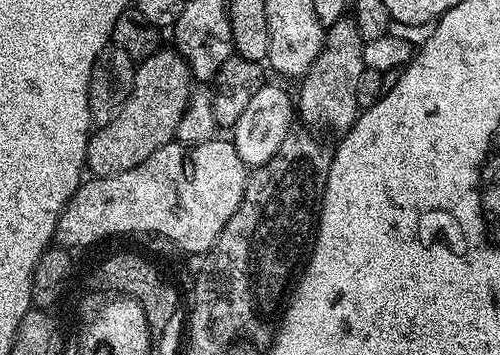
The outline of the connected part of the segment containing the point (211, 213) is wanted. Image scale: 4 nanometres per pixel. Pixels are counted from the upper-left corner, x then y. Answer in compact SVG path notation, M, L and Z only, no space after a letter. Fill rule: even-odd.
M216 136L205 144L184 146L176 140L157 148L149 160L137 164L137 168L129 168L129 172L117 172L104 178L88 177L61 212L54 241L64 247L68 243L92 242L92 239L99 238L100 235L115 234L115 231L142 232L154 229L169 233L182 247L201 253L204 246L214 246L225 224L229 224L233 212L239 210L248 177L249 167L241 160L241 156L237 156L234 141L227 139L226 142L222 136Z

